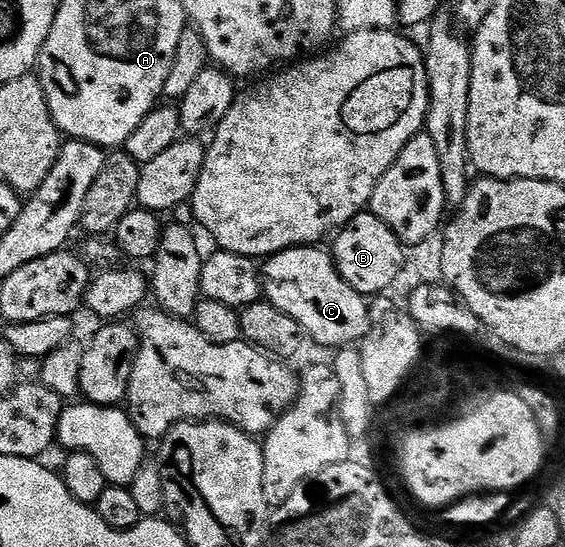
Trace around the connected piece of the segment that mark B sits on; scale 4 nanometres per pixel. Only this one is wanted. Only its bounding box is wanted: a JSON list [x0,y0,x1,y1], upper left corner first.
[330,211,406,297]

